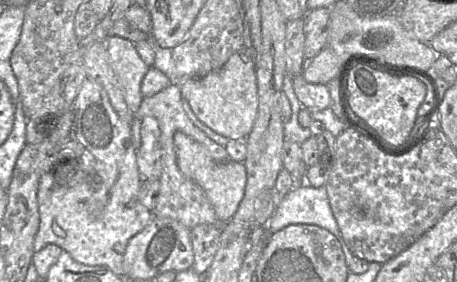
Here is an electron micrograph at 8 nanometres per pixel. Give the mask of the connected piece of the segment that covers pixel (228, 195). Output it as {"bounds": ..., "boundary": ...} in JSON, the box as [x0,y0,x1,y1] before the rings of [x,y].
{"bounds":[174,132,247,225],"boundary":[[[181,132],[174,135],[174,147],[180,172],[203,189],[221,225],[227,223],[244,197],[247,182],[244,164],[231,160],[224,163],[214,161],[201,144]]]}

